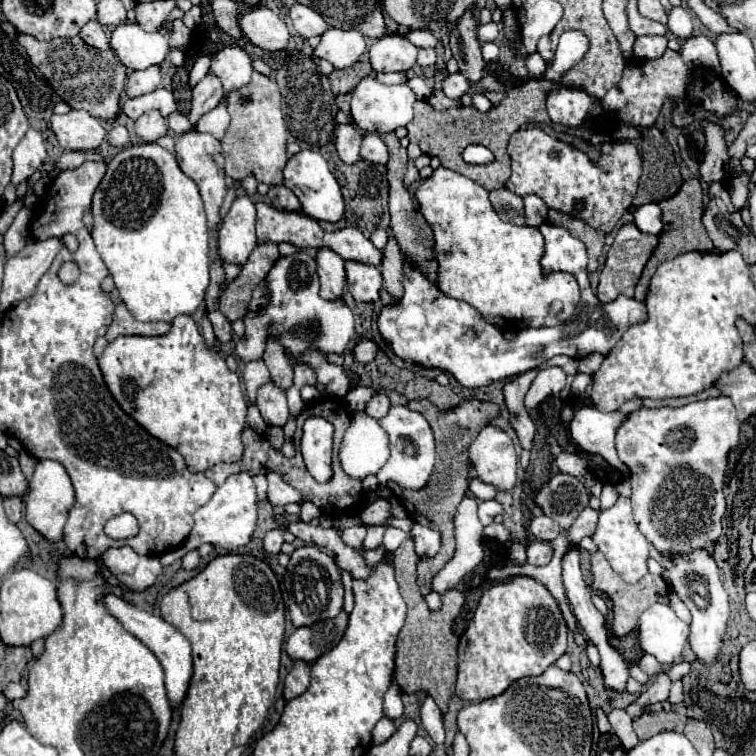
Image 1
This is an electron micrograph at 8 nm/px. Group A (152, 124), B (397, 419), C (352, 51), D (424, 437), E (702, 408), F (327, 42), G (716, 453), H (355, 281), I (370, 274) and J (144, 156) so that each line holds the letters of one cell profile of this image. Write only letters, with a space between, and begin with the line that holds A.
A
B D
C F
E G
H I
J

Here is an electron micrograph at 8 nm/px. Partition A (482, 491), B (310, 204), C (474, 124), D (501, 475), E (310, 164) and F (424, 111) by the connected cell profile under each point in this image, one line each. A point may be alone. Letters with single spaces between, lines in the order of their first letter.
A
B E
C F
D

